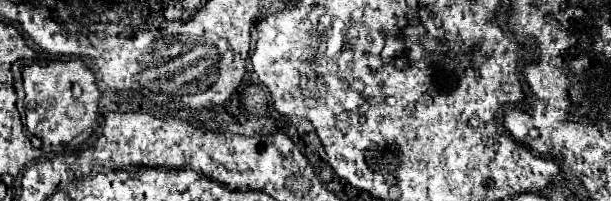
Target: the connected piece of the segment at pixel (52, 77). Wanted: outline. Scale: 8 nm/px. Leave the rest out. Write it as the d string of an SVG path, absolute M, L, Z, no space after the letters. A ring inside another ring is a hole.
M78 59L67 61L54 60L44 63L44 65L38 63L24 65L21 66L20 70L22 74L22 85L24 85L24 91L26 91L24 103L26 103L26 105L32 103L32 109L26 109L26 127L28 127L28 131L30 131L34 137L38 137L38 139L42 141L42 147L59 151L62 145L68 144L75 137L78 137L84 129L94 129L97 127L98 123L96 117L100 91L98 91L94 73L88 71L82 61L78 61Z

